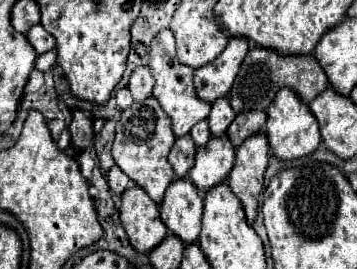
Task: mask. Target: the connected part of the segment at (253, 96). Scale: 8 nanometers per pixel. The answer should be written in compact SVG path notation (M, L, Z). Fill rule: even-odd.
M254 45L248 49L248 55L242 63L242 69L240 69L230 93L228 93L230 105L236 113L244 113L244 111L252 111L252 109L264 111L272 103L274 95L284 87L292 89L308 105L328 87L328 79L312 55L280 57L276 51Z

